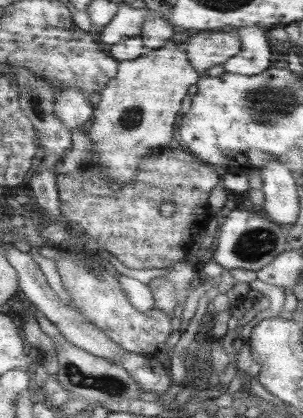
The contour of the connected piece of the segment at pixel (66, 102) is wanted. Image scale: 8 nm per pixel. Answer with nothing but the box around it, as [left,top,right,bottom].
[55,88,95,131]

